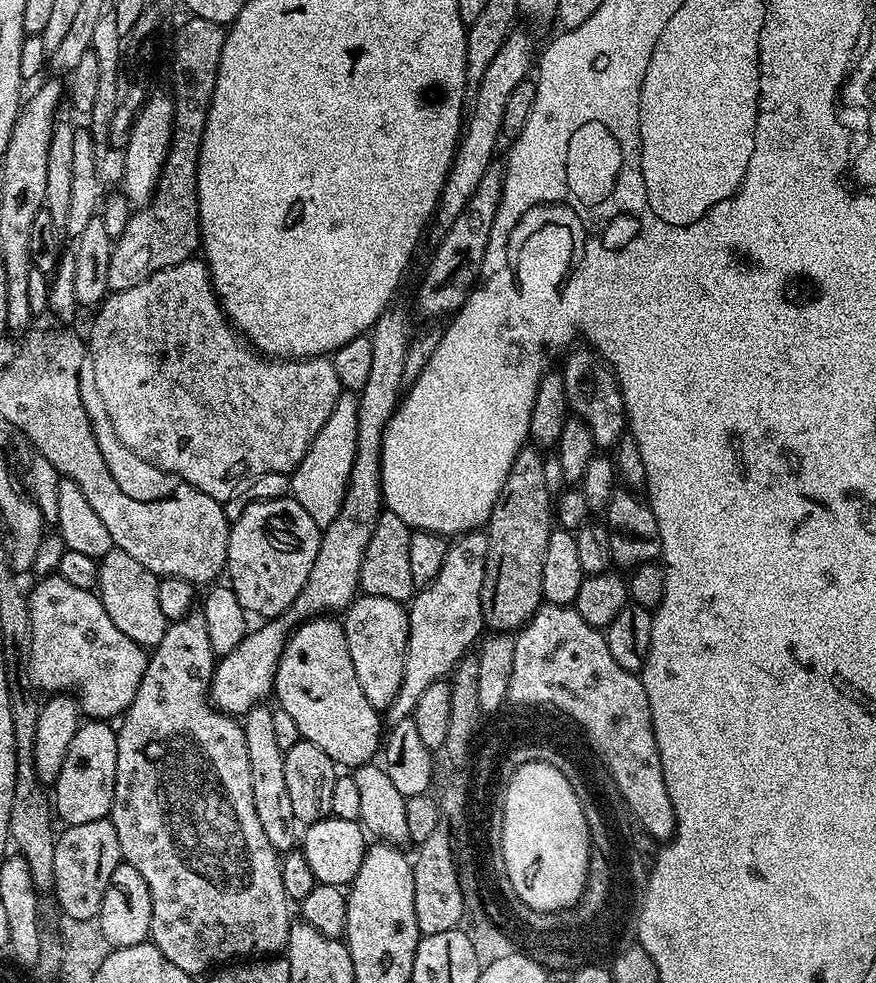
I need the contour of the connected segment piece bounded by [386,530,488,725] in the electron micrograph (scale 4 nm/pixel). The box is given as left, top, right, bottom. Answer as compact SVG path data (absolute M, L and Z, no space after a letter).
M473 530L455 537L449 543L446 562L442 562L442 570L438 570L434 582L423 585L407 605L406 662L398 694L394 694L394 702L386 709L389 725L409 719L425 690L447 677L471 649L468 647L481 639L480 631L486 628L482 614L482 582L486 578L487 553L487 531Z

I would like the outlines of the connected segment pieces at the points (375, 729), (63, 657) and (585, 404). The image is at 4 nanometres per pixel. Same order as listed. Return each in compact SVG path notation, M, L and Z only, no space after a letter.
M313 618L304 621L288 639L282 658L278 662L274 700L298 726L301 740L314 742L318 750L326 750L328 757L337 765L353 770L360 764L367 764L382 748L382 716L377 708L366 702L362 686L358 683L358 674L354 674L354 661L350 659L350 650L346 642L344 625L336 618Z
M59 574L37 582L28 592L32 646L28 649L28 676L41 693L69 693L78 697L80 711L94 720L111 721L127 712L138 694L142 674L146 674L149 653L110 622L110 614L102 606L99 595L91 588L74 586Z
M588 346L580 347L573 347L567 353L568 361L565 362L564 368L562 367L568 407L590 426L590 434L597 449L612 450L620 443L621 436L626 432L626 413L620 382L615 372L604 363L604 359L595 350Z

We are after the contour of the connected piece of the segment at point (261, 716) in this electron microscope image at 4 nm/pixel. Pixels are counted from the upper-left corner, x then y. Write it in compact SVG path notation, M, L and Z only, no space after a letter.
M267 703L255 704L243 713L242 723L246 734L246 754L250 757L250 783L254 789L254 810L258 810L258 822L270 838L270 846L283 854L293 851L298 844L298 821L290 806L290 794L286 791L286 766L284 753L278 746L274 731L274 711Z

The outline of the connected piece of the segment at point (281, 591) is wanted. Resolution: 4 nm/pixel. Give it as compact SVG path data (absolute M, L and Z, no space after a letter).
M295 498L263 500L246 506L242 518L231 521L226 565L227 583L244 611L259 618L281 616L306 586L306 578L310 578L321 535L321 525L302 510Z

